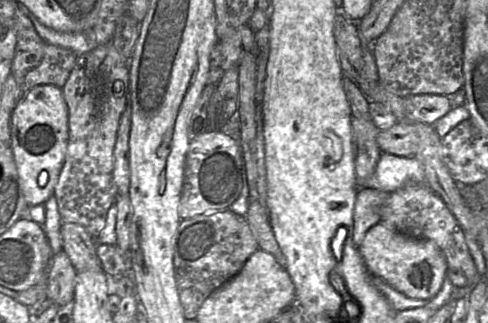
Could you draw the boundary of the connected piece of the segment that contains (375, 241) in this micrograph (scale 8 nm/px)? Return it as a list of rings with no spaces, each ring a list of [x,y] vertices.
[[[378,223],[368,230],[358,250],[372,276],[383,279],[409,298],[433,298],[446,278],[446,258],[435,242],[400,233],[384,223]]]

